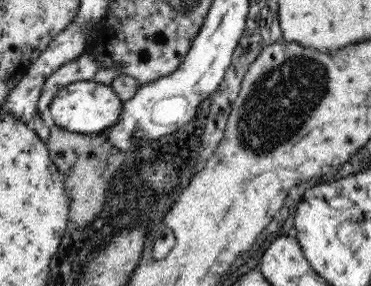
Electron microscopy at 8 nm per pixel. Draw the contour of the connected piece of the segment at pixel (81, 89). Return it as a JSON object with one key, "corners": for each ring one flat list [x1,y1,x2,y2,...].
{"corners":[[95,80,73,82,59,89,50,103,48,122,57,124,70,132,101,135,116,123,123,115,123,100,116,94,110,84,102,84]]}

